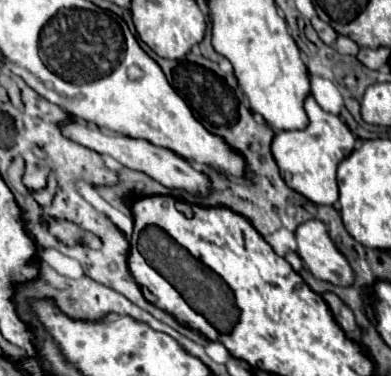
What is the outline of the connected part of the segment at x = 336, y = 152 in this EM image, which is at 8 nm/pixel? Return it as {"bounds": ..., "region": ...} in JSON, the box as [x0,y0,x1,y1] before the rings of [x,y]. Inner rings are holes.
{"bounds":[271,96,355,206],"region":[[[311,96],[305,100],[305,112],[309,116],[309,126],[305,130],[287,130],[275,134],[271,146],[273,158],[287,186],[291,186],[295,192],[303,194],[317,206],[331,206],[339,198],[337,166],[353,152],[355,136],[339,116],[327,114]]]}

